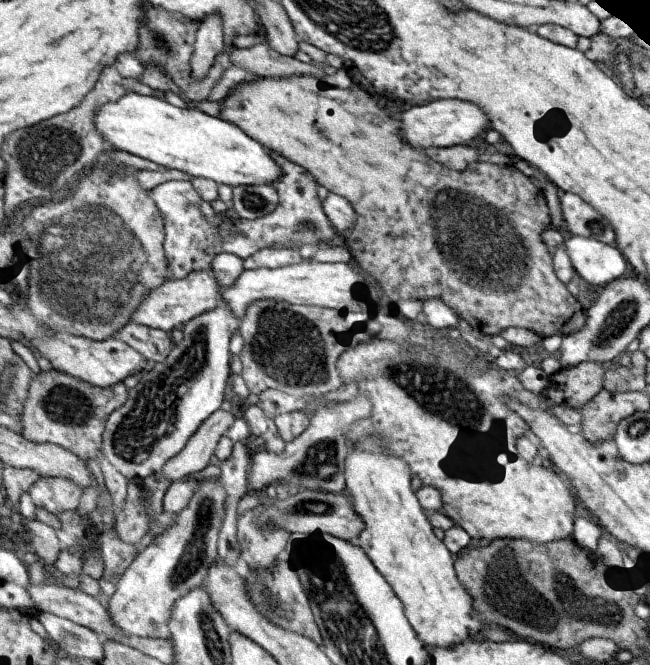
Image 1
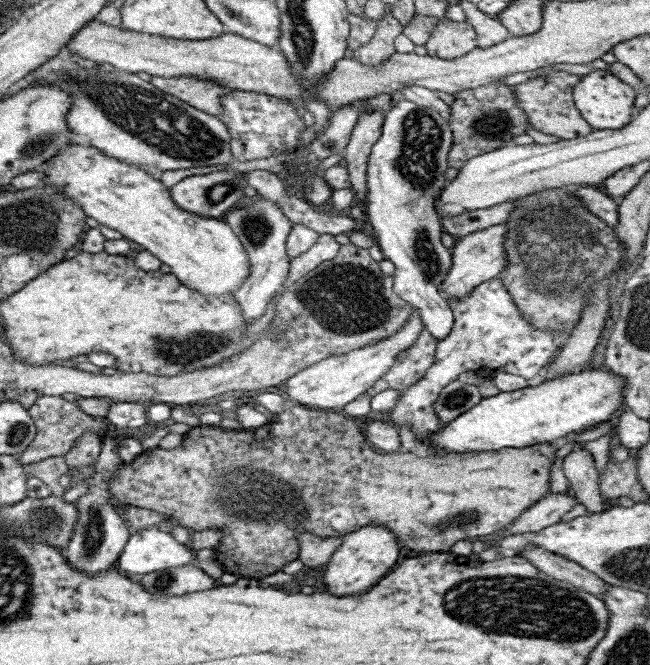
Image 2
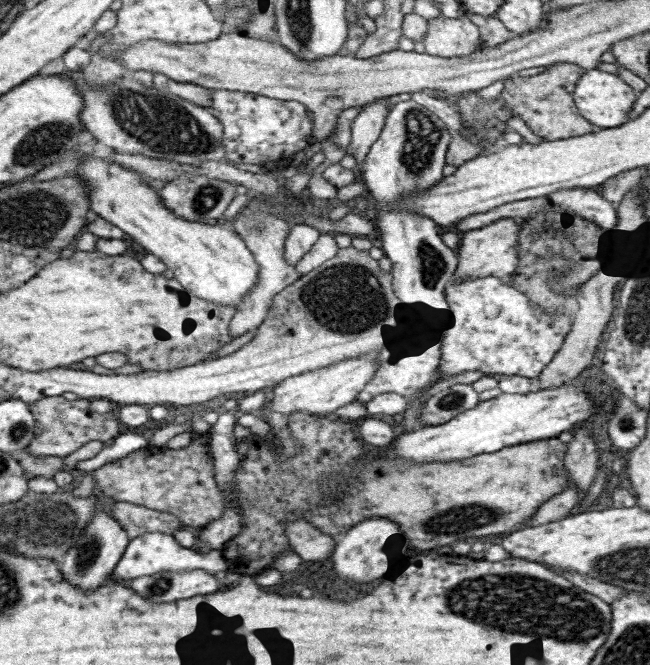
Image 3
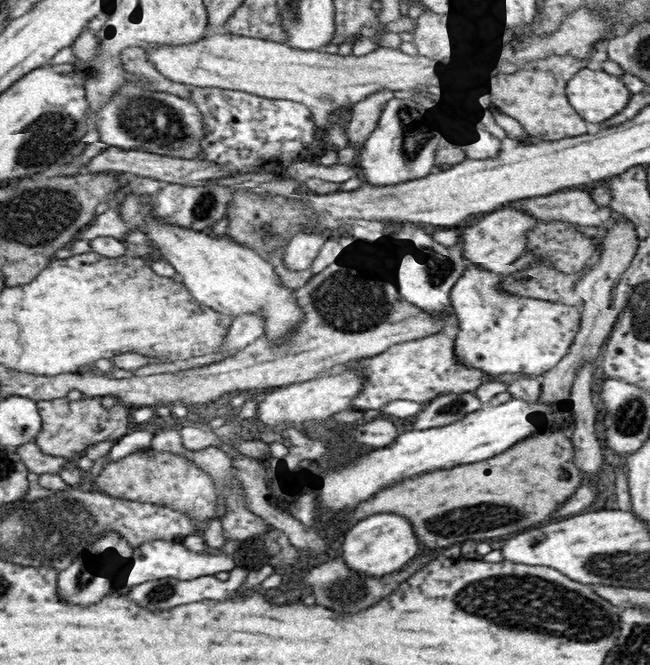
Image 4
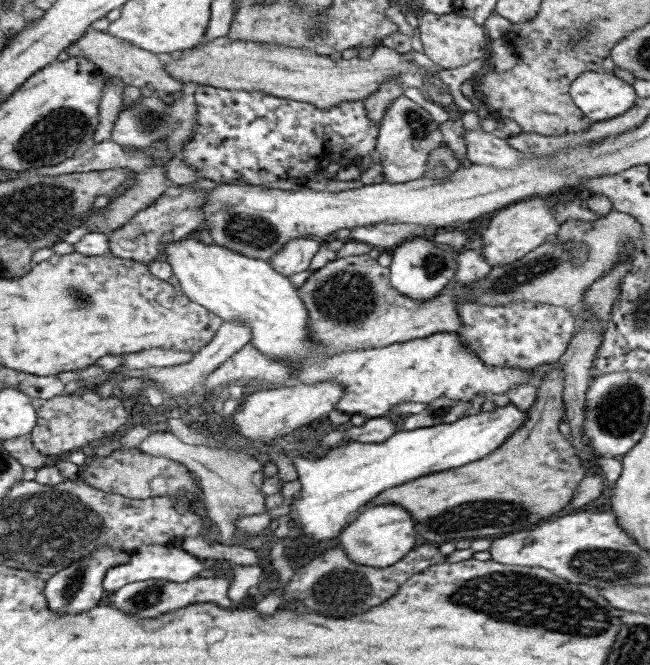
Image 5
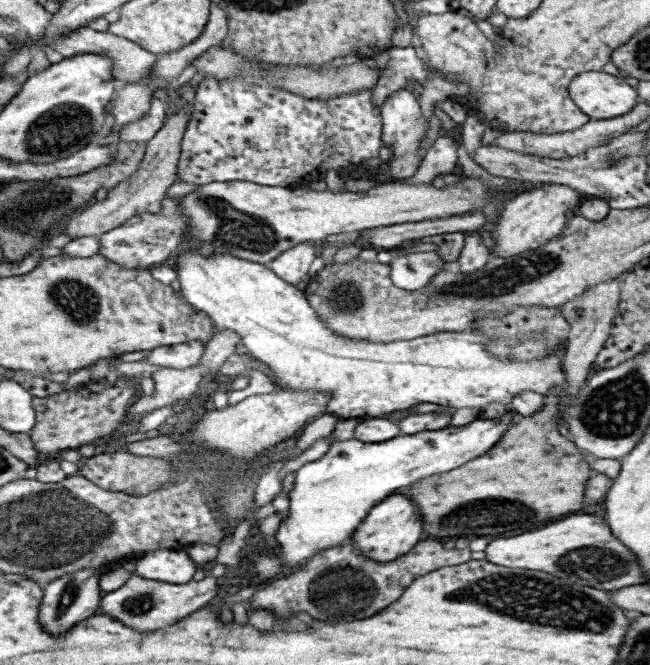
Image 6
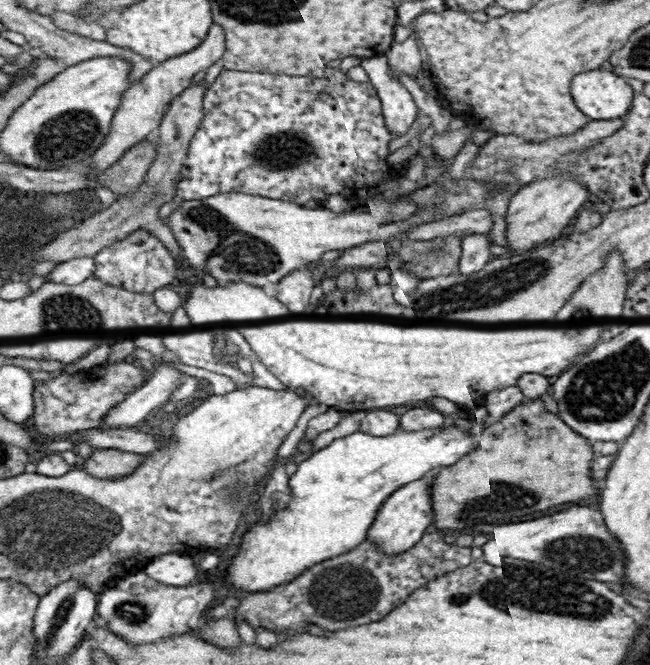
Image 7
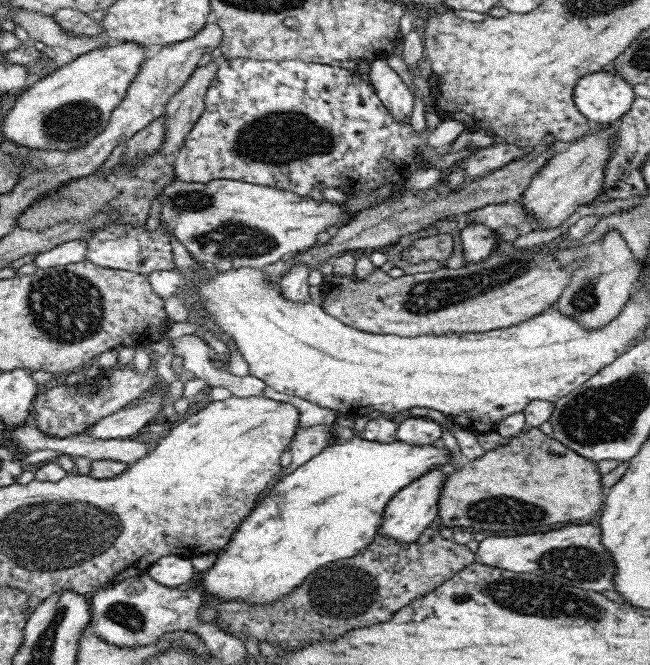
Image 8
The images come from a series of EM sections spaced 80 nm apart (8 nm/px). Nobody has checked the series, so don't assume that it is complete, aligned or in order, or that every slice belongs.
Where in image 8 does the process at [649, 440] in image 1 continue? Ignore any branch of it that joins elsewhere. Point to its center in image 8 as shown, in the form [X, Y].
[12, 394]

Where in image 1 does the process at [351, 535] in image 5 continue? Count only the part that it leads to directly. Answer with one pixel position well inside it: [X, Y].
[445, 122]

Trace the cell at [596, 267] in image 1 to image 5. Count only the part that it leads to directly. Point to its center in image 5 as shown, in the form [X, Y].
[168, 562]

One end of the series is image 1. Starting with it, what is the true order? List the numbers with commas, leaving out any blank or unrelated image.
1, 2, 3, 4, 5, 6, 7, 8

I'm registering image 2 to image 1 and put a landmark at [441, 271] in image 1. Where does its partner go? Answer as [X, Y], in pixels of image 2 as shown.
[267, 450]

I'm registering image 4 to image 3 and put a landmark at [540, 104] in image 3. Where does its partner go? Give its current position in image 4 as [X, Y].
[534, 102]

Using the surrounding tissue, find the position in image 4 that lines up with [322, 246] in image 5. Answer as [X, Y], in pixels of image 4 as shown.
[328, 247]

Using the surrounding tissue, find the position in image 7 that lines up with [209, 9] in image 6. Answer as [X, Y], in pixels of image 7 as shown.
[211, 19]

